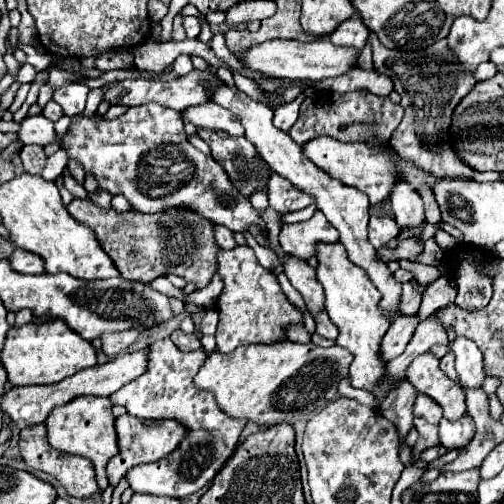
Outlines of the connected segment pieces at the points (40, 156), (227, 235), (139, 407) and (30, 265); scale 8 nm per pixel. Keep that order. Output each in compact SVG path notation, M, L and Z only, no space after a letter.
M26 145L20 151L20 159L24 163L24 171L26 173L40 173L44 163L46 163L44 147L40 147L40 145Z
M216 225L216 241L222 249L234 249L238 245L234 239L234 233L222 225Z
M160 339L148 347L146 373L110 395L112 403L124 405L127 412L134 417L142 420L174 419L178 423L182 421L182 425L188 427L188 435L168 457L154 463L142 463L126 473L130 487L136 493L182 499L208 485L224 467L224 463L232 457L246 421L226 415L216 405L214 395L210 391L198 389L194 385L194 375L198 373L204 361L204 349L184 353L170 339Z
M14 249L14 253L8 257L8 261L10 261L10 267L14 269L14 271L18 271L18 273L32 273L32 275L36 275L36 273L44 273L44 269L42 269L42 259L38 257L38 255L34 255L34 253L30 253L30 251L22 251L22 249Z

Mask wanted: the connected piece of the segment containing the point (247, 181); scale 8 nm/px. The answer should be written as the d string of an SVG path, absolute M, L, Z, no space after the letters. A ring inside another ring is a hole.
M196 129L198 137L204 139L208 145L210 145L210 151L212 151L212 159L222 165L222 169L228 173L230 181L234 183L234 187L250 199L250 195L258 189L264 189L266 187L266 179L260 175L262 169L258 165L258 159L256 159L256 149L250 141L246 141L246 137L230 137L228 133L222 133L218 129Z

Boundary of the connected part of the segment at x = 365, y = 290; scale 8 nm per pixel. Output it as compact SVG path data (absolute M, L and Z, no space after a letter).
M342 243L334 245L318 245L316 253L320 265L316 269L318 281L324 289L324 307L330 315L330 321L338 327L340 335L336 343L344 349L348 349L354 355L354 361L350 365L350 385L356 389L370 391L376 399L376 409L380 409L382 401L388 397L392 389L400 385L400 381L386 381L386 361L380 359L380 343L390 327L390 313L382 313L378 309L378 301L382 299L382 293L374 287L370 277L366 277L364 269L358 269L358 265L350 263L346 257L346 249Z

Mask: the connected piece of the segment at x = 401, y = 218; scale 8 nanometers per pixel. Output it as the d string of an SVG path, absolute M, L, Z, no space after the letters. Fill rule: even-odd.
M396 185L390 197L394 219L402 229L416 229L424 223L424 207L418 193L410 185Z

